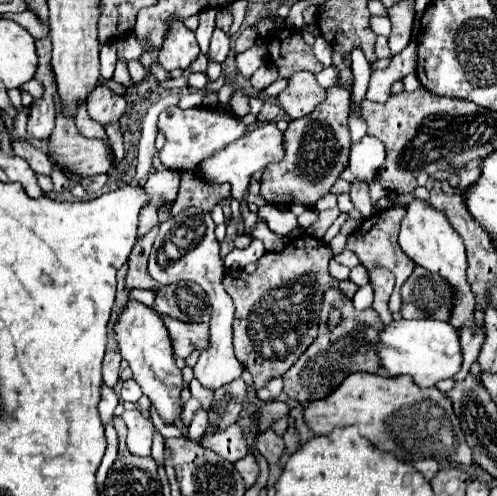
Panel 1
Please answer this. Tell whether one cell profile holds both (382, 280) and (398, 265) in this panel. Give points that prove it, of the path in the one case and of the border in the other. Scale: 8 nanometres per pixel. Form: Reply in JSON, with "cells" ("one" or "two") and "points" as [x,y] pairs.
{"cells":"two","points":[[369,271],[380,268],[387,268],[395,276],[395,288],[392,292],[389,301],[389,309],[391,310],[392,314]]}

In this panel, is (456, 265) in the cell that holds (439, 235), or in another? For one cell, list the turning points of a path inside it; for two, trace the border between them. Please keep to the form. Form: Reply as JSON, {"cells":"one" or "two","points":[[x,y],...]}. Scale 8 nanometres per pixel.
{"cells":"one","points":[[453,250]]}

